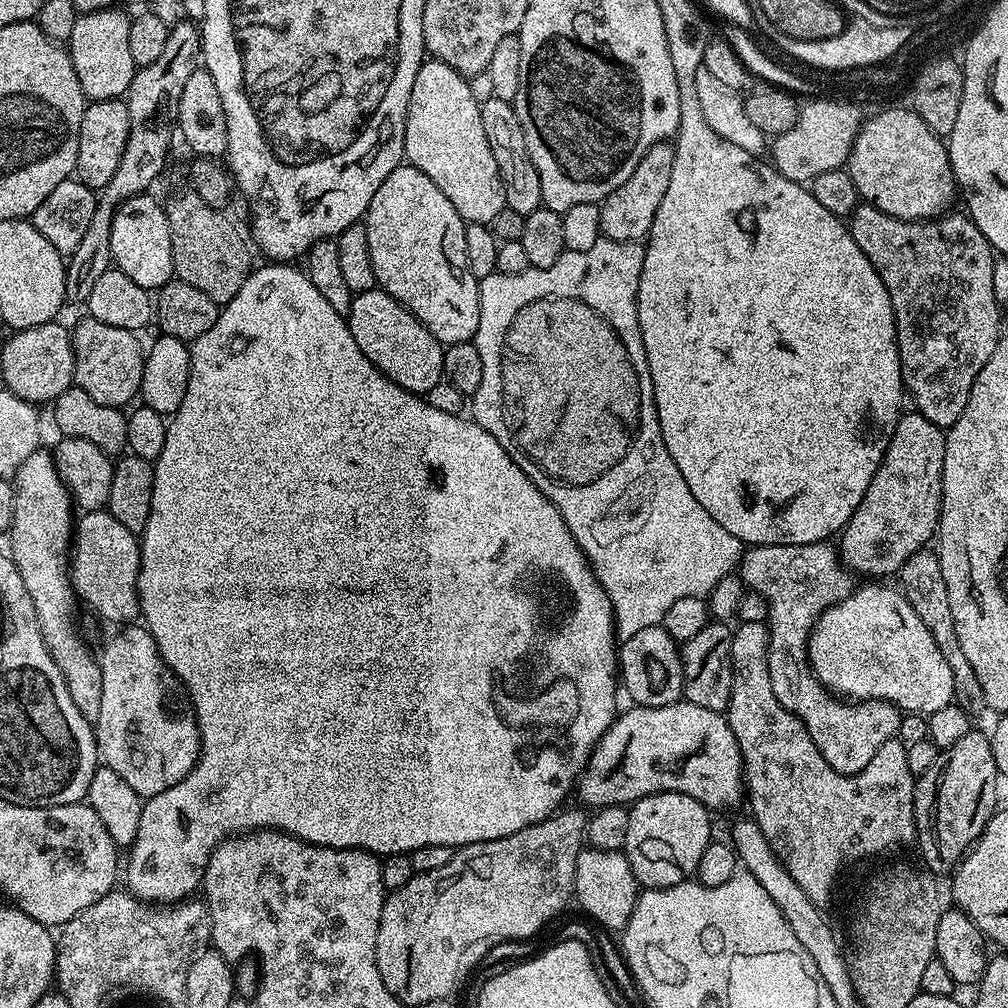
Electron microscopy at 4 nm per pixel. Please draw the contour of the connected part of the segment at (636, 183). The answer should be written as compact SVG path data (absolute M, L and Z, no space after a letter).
M671 143L655 144L638 162L634 174L618 186L600 206L600 231L607 239L618 242L643 241L647 237L650 226L654 226L654 214L658 214L658 206L666 194L666 186L670 186L670 170L674 170L675 147Z

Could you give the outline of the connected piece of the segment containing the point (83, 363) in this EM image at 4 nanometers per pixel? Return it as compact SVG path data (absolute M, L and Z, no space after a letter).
M83 318L71 329L73 354L76 359L75 387L86 390L94 402L123 409L137 399L144 369L145 345L137 333L118 326L106 326L91 318Z

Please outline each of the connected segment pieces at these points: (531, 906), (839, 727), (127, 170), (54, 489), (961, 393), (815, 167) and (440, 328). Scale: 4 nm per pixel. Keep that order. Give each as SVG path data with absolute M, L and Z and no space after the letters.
M565 807L555 814L547 816L542 822L534 826L526 826L526 830L518 830L506 838L497 840L487 840L477 844L466 844L453 851L450 862L442 866L439 870L426 870L413 875L405 885L400 888L393 888L384 897L382 906L382 918L378 922L378 942L376 943L376 961L378 962L378 974L382 974L382 982L386 982L386 990L398 998L401 1005L418 1006L422 1002L434 1002L435 1000L448 1000L451 992L463 982L468 976L468 971L487 954L491 948L496 948L500 940L524 940L527 936L532 936L543 924L548 924L564 907L573 895L576 886L575 871L564 872L564 864L575 865L578 854L586 844L586 829L588 826L589 813L583 807Z
M831 543L819 544L758 544L749 547L740 557L738 575L751 591L762 597L768 606L768 669L770 670L770 686L774 686L774 698L790 710L790 714L804 723L810 738L814 738L814 746L830 762L834 770L843 776L853 776L861 772L878 754L878 746L896 736L900 725L901 711L895 708L889 700L858 700L849 702L844 698L837 698L827 691L823 684L816 679L812 668L808 665L808 639L812 628L819 616L830 606L842 602L852 593L854 587L853 573L844 567L840 561L839 551L831 548Z
M185 18L177 20L169 27L168 37L158 59L144 67L137 67L126 93L130 134L126 150L122 150L122 162L118 162L114 178L110 178L110 182L99 193L94 218L90 218L90 226L86 229L82 242L78 242L78 250L71 252L66 260L64 298L69 305L83 305L90 298L94 282L98 282L98 278L102 278L102 274L106 274L106 270L113 267L110 230L117 208L130 198L145 195L151 189L148 187L163 174L172 136L174 140L178 98L182 98L186 78L190 78L192 71L197 68L201 56L200 29L193 21Z
M37 450L34 454L30 454L14 473L16 505L10 529L10 537L12 536L10 555L16 564L18 574L22 574L22 582L26 582L26 590L32 596L42 638L58 670L62 670L64 681L70 690L70 698L74 698L74 706L78 706L82 718L95 722L98 718L98 710L102 706L102 670L99 659L76 637L76 628L72 625L72 607L78 604L78 597L70 583L69 552L74 540L74 515L72 516L74 501L58 474L56 463L52 460L52 452L44 451Z
M860 202L853 209L850 219L847 221L848 231L851 232L854 242L858 242L858 250L862 250L862 254L866 254L866 258L870 258L870 266L874 266L874 270L878 270L878 278L882 278L882 286L886 286L886 290L890 294L896 323L896 345L900 355L900 369L904 387L910 396L912 392L912 400L916 403L913 404L915 411L922 413L930 422L934 422L934 426L945 430L951 428L954 422L958 422L958 418L962 418L962 410L966 410L966 402L970 398L974 378L978 378L978 370L982 370L982 366L986 366L986 362L990 362L990 354L994 354L994 346L998 346L1002 335L1002 329L1000 329L1002 306L994 298L994 262L997 257L994 255L990 242L982 234L982 230L978 230L978 226L974 226L974 222L963 211L956 211L949 211L943 216L936 217L935 220L903 220L878 210L870 203Z
M812 98L807 102L808 105L800 108L794 126L775 137L770 144L770 160L776 171L797 182L811 182L824 171L843 169L862 123L861 109L853 103L821 98Z
M401 163L388 175L386 182L374 190L370 206L362 221L366 230L366 242L370 242L370 262L374 266L374 278L381 292L390 294L399 304L441 344L467 344L478 330L480 313L480 281L468 270L466 258L465 220L450 206L450 198L411 164Z

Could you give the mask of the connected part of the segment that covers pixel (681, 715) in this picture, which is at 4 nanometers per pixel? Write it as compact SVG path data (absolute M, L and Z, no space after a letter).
M679 699L672 704L666 706L658 706L657 708L642 708L639 706L629 707L629 712L621 711L613 720L612 725L606 730L606 734L602 734L602 738L594 746L594 750L590 754L588 764L584 767L584 771L580 773L580 779L574 789L575 795L580 795L579 803L585 809L595 810L597 808L609 808L615 804L621 806L631 806L636 801L653 796L655 792L681 792L690 798L694 798L698 803L703 804L709 810L715 808L736 808L746 796L746 785L744 783L744 759L740 753L738 746L738 738L734 738L734 730L730 730L727 715L715 712L714 710L706 710L706 706L694 706L686 699Z

